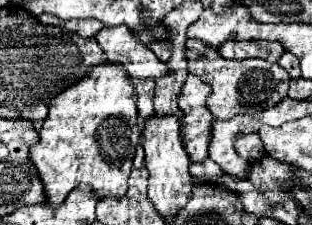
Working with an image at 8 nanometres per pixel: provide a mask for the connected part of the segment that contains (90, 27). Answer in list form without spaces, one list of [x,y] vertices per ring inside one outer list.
[[[67,20],[61,24],[65,30],[73,30],[73,32],[79,32],[81,36],[95,36],[97,30],[103,28],[103,22],[99,20]]]

